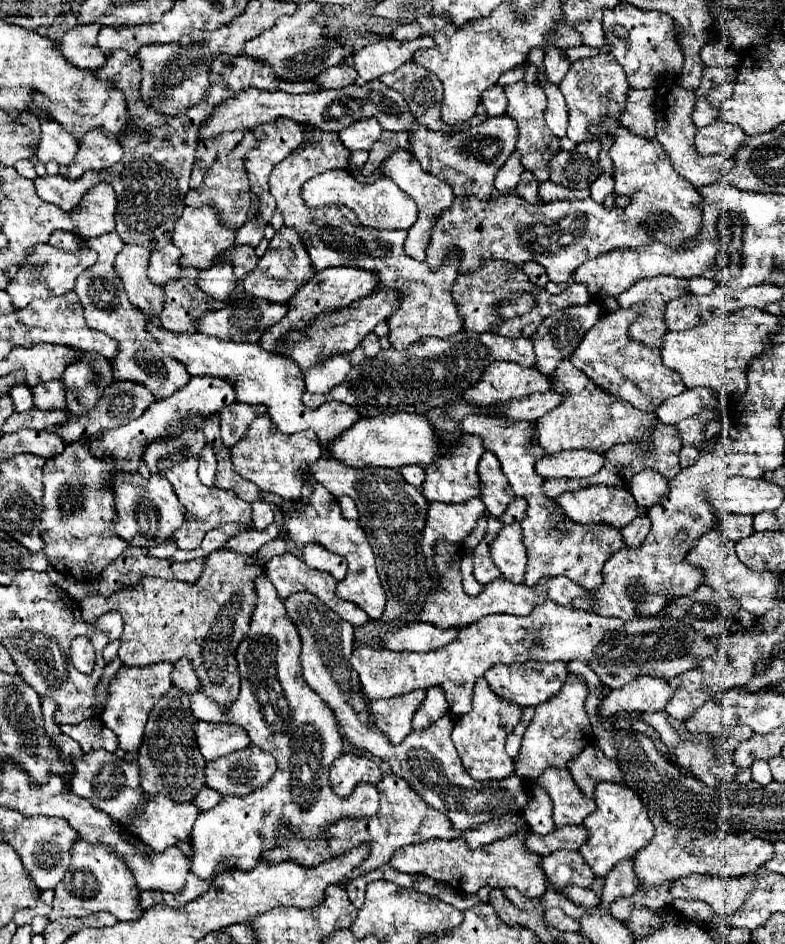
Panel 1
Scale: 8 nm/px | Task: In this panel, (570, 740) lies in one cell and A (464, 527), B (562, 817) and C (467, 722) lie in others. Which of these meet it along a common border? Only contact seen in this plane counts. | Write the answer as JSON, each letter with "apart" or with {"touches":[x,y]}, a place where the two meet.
{"A":"apart","B":{"touches":[550,767]},"C":{"touches":[514,767]}}

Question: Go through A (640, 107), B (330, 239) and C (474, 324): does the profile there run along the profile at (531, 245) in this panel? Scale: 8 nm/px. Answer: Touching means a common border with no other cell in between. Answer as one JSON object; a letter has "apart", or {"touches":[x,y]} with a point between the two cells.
{"A":{"touches":[635,133]},"B":{"touches":[444,260]},"C":{"touches":[485,263]}}

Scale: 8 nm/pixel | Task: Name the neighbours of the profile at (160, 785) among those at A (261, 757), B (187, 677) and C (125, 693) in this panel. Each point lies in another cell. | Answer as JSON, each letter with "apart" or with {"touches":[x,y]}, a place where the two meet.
{"A":{"touches":[203,774]},"B":{"touches":[180,690]},"C":{"touches":[149,717]}}

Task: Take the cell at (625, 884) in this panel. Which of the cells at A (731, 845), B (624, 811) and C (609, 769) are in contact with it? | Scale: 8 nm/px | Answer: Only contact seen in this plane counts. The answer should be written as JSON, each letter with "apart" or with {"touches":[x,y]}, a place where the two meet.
{"A":{"touches":[635,872]},"B":{"touches":[618,862]},"C":"apart"}

